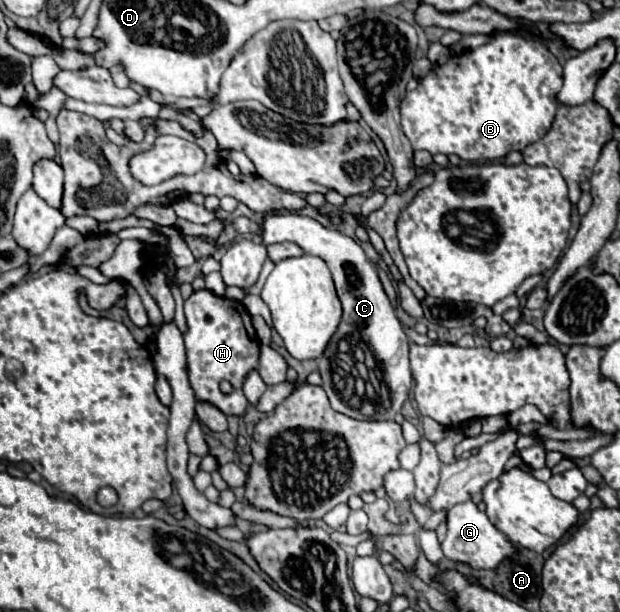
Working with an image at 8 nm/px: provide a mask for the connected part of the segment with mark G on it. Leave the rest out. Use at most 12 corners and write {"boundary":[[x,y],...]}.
{"boundary":[[466,501],[448,509],[446,559],[498,569],[518,553]]}

